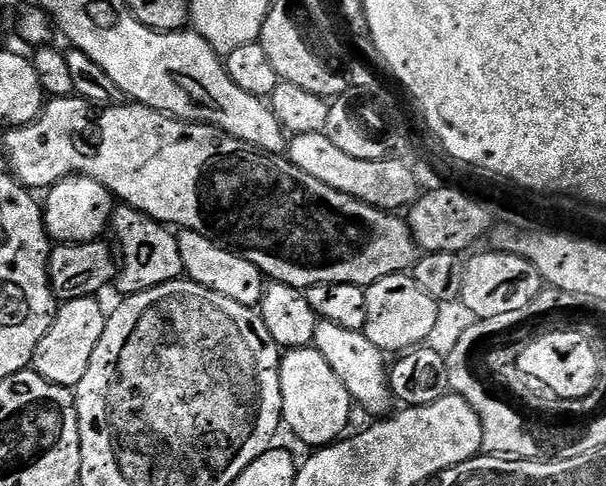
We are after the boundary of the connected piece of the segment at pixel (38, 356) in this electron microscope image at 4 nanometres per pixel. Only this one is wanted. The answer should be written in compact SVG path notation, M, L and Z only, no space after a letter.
M85 296L67 300L59 307L48 334L44 334L36 346L33 371L40 373L48 382L77 389L80 378L84 378L84 373L88 371L88 362L92 362L92 350L96 350L96 342L100 342L100 334L104 334L108 312L102 309L100 301L93 296Z

